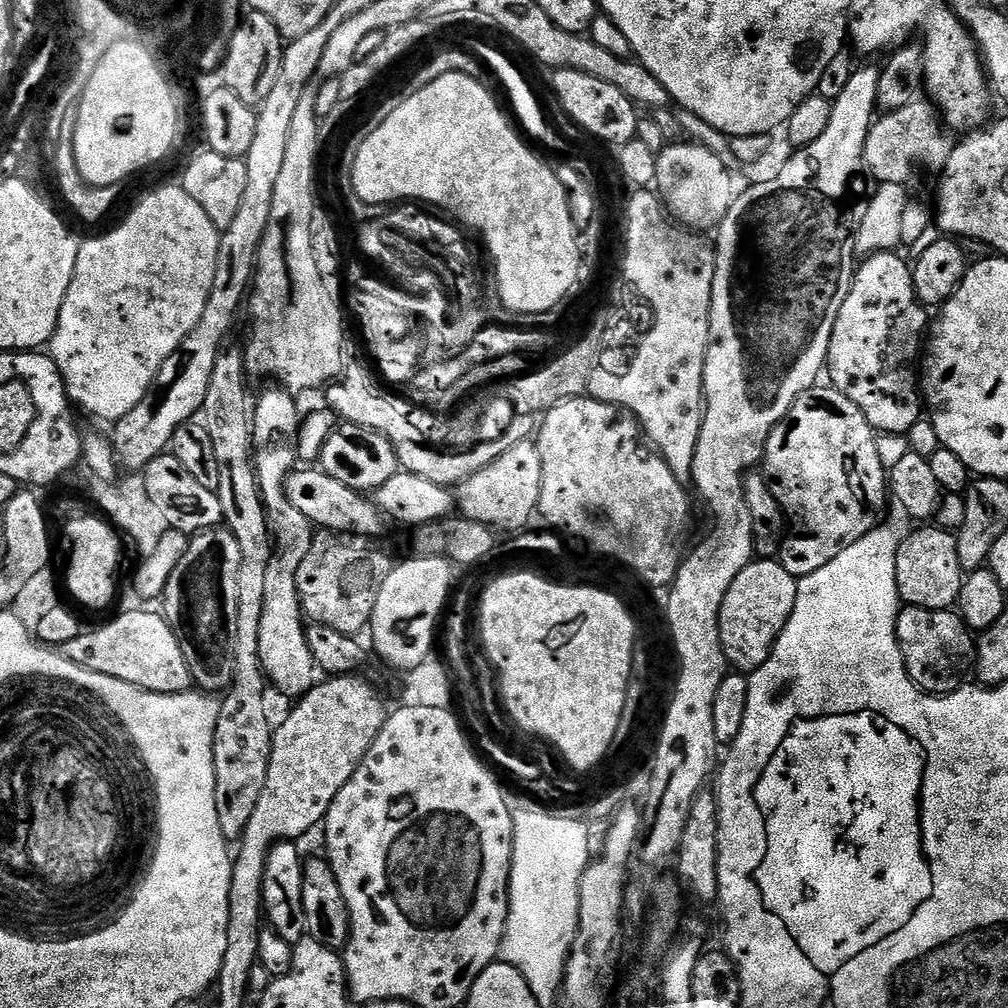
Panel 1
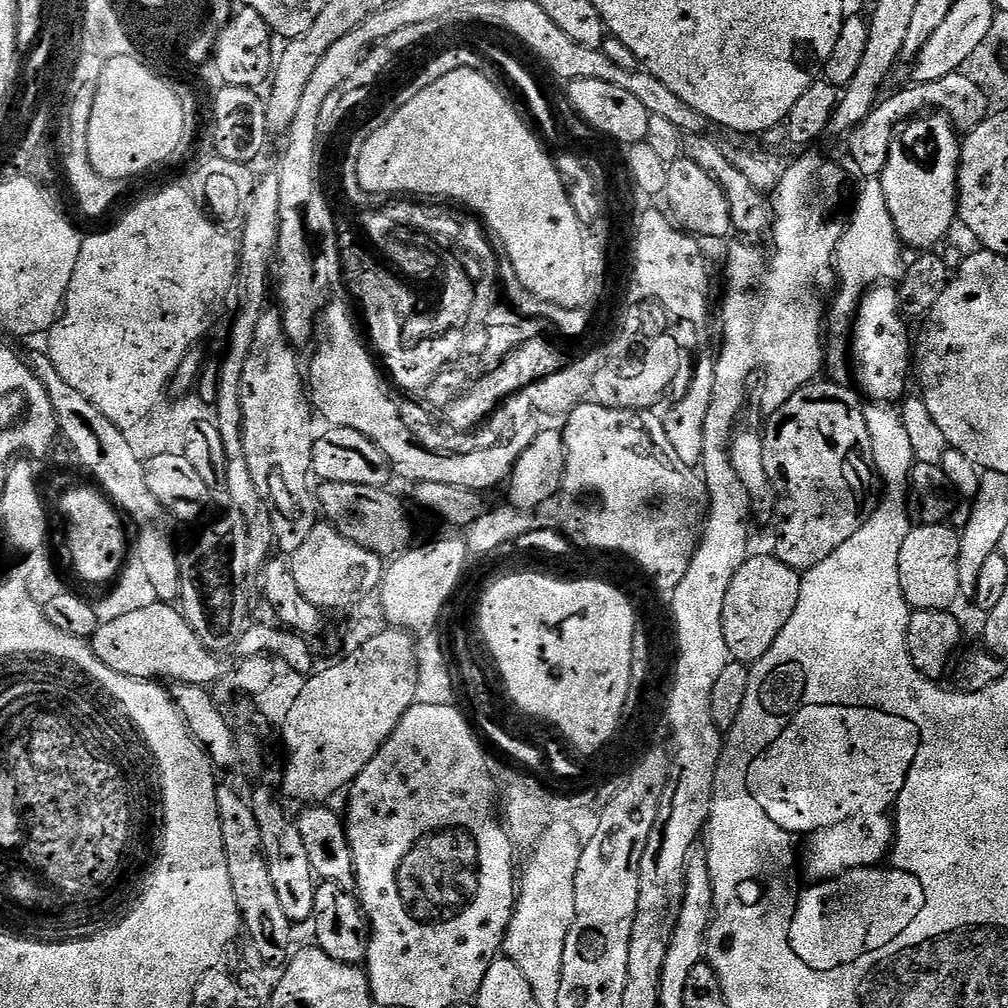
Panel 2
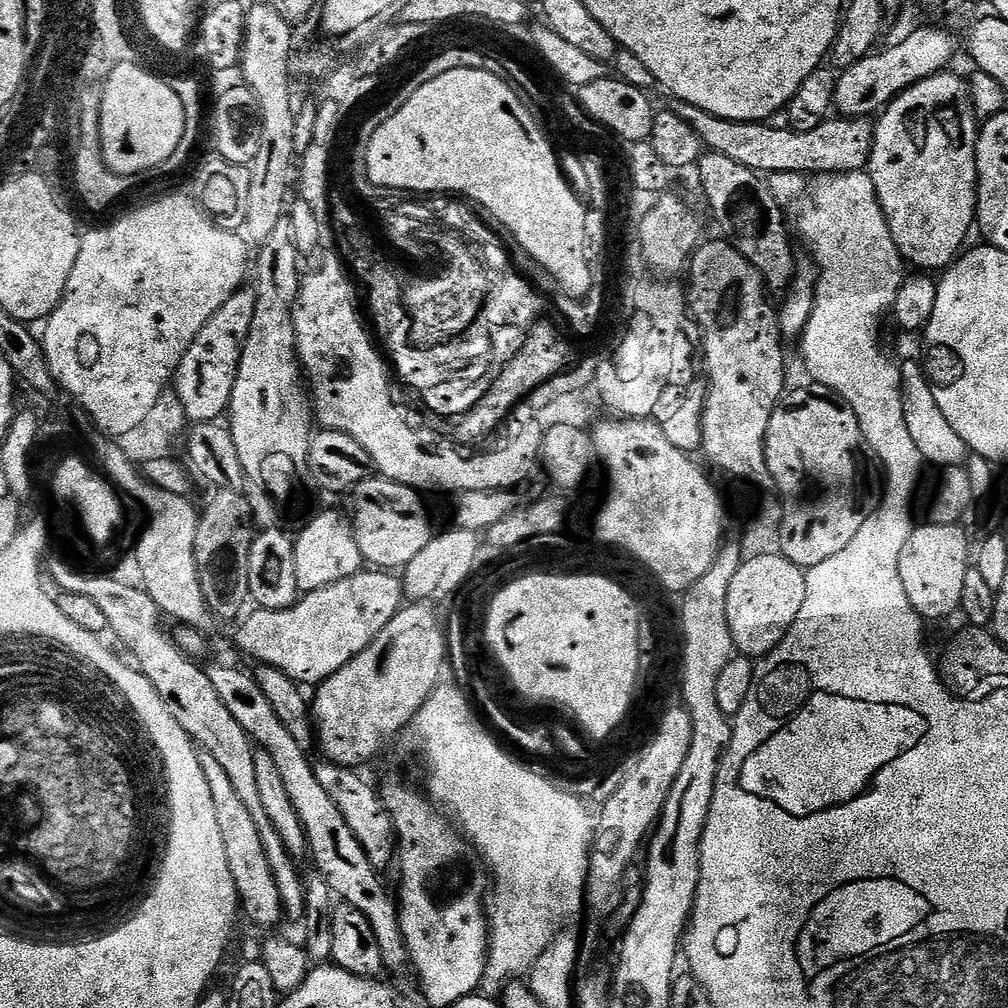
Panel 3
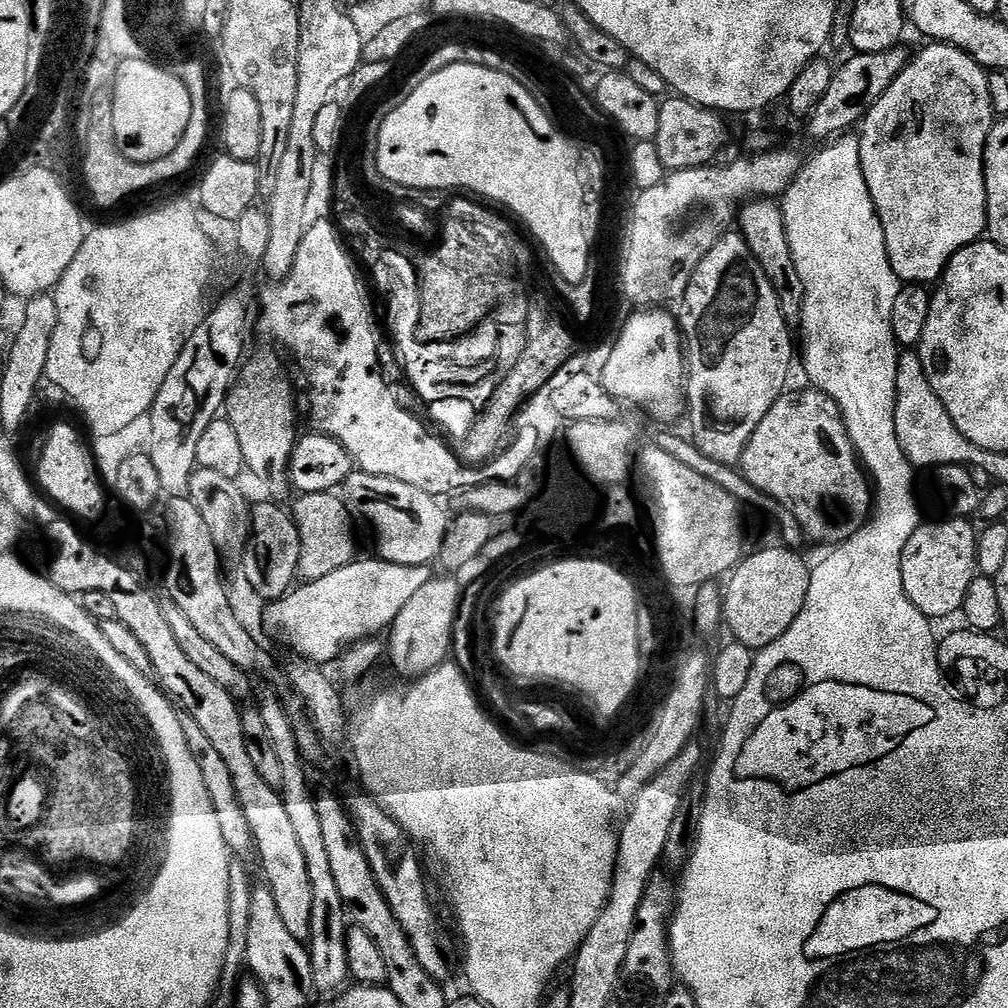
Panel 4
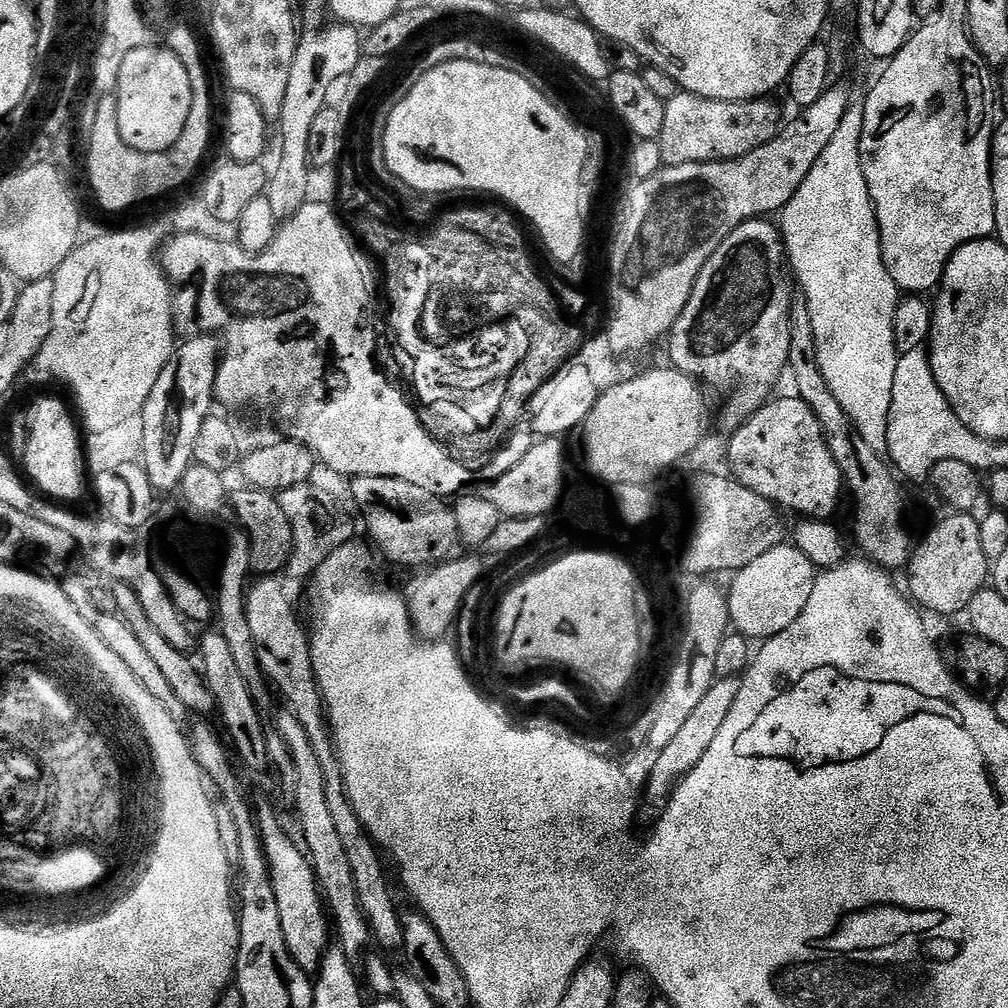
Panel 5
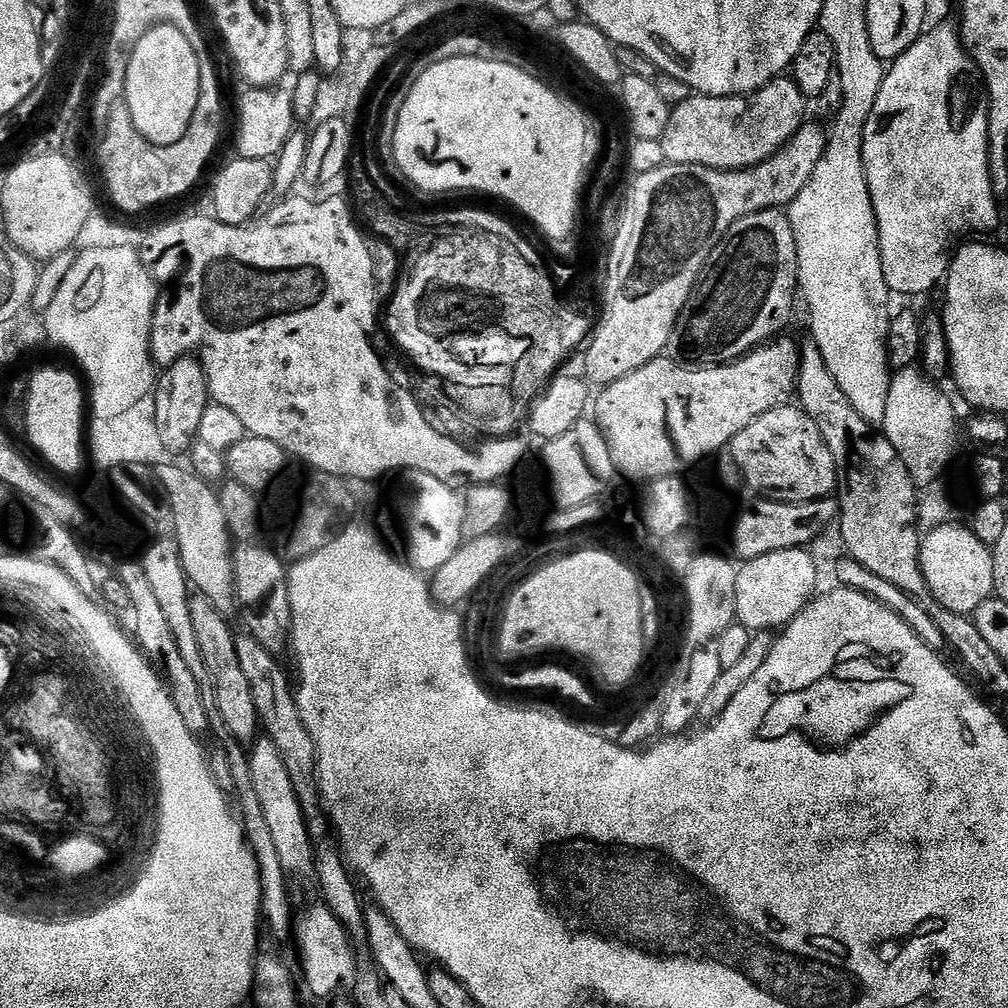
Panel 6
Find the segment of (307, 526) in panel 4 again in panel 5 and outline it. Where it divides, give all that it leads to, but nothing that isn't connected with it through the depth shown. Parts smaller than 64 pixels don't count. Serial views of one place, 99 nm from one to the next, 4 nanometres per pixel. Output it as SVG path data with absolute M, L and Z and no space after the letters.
M316 483L290 486L278 496L282 510L286 510L286 516L290 518L294 530L294 550L286 569L287 575L315 577L316 571L336 550L344 544L353 543L355 536L352 535L356 532L356 524L358 528L358 520L349 501L344 501L338 493Z

